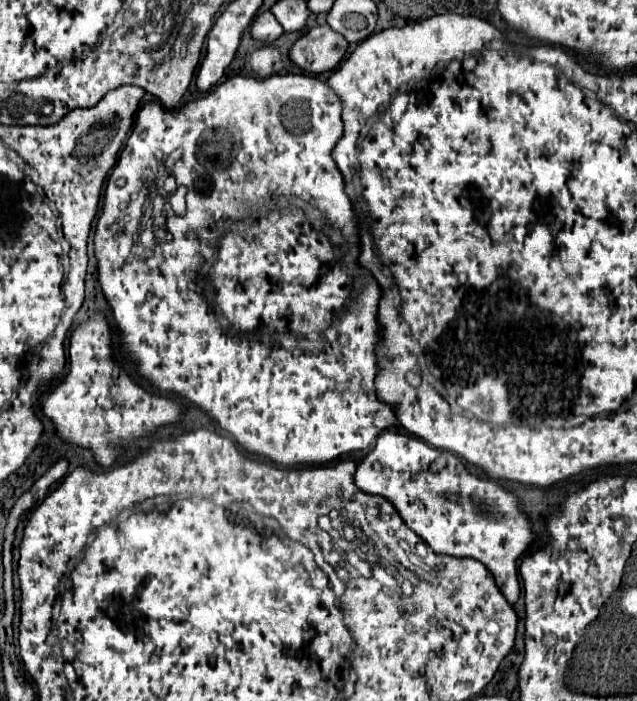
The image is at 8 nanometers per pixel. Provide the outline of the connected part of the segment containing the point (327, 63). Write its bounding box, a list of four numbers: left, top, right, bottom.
[288,24,348,74]

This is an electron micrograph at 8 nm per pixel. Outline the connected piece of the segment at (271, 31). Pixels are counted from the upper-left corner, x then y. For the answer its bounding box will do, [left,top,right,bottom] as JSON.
[250,12,282,44]

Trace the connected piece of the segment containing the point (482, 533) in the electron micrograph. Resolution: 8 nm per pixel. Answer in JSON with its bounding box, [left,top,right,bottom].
[354,430,538,604]

